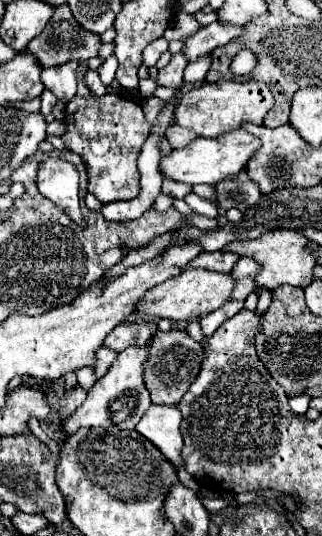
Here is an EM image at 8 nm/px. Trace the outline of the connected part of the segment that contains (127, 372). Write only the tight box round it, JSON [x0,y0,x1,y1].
[65,340,151,434]

